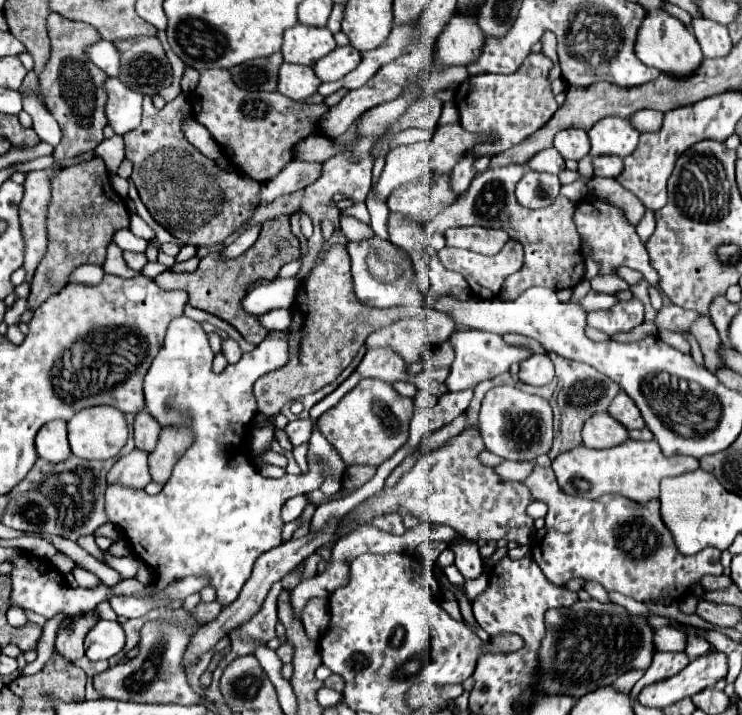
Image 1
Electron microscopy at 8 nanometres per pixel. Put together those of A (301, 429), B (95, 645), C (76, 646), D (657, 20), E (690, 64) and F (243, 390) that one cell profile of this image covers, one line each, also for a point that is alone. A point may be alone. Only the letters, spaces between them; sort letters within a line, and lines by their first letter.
A
B
C
D E
F

